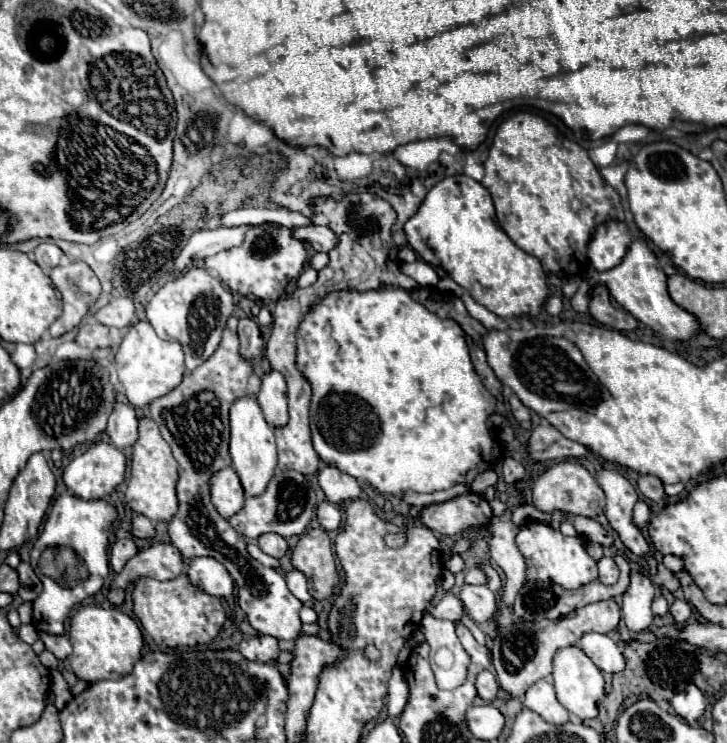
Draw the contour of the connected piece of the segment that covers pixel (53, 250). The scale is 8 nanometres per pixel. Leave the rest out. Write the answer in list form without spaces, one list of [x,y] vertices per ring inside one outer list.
[[[41,243],[41,245],[33,251],[33,255],[35,255],[35,263],[37,263],[45,273],[47,273],[47,271],[51,271],[53,267],[59,265],[63,251],[61,251],[57,245]]]

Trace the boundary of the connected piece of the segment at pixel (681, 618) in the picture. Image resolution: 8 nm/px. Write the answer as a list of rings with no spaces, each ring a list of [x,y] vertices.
[[[675,599],[675,603],[669,607],[669,613],[673,615],[675,623],[685,623],[691,617],[691,605],[687,605],[685,599]]]

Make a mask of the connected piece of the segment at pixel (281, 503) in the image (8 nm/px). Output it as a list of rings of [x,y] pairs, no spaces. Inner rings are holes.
[[[277,469],[267,489],[261,495],[247,497],[245,507],[237,515],[233,515],[229,523],[237,533],[249,539],[257,539],[263,533],[277,533],[281,537],[293,537],[293,535],[301,535],[307,529],[311,517],[315,515],[315,509],[317,509],[315,491],[305,479],[305,475]]]

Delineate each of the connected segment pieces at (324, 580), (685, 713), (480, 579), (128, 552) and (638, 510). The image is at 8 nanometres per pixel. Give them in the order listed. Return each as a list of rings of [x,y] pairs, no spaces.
[[[311,529],[299,537],[291,553],[291,563],[297,571],[309,577],[311,597],[315,599],[333,597],[335,585],[339,579],[335,571],[331,541],[323,529]]]
[[[689,685],[685,691],[675,693],[675,697],[671,699],[671,705],[679,717],[683,717],[691,725],[697,725],[697,721],[705,713],[707,699],[695,685]]]
[[[475,565],[469,571],[465,571],[465,583],[473,583],[473,585],[487,583],[487,575],[485,575],[485,571],[479,565]]]
[[[117,539],[111,547],[111,559],[109,559],[113,571],[119,573],[133,555],[137,555],[137,547],[133,539]]]
[[[639,501],[639,503],[635,505],[635,513],[633,513],[633,523],[635,523],[635,525],[637,525],[639,529],[645,529],[647,521],[649,521],[649,507],[647,507],[647,503]]]

